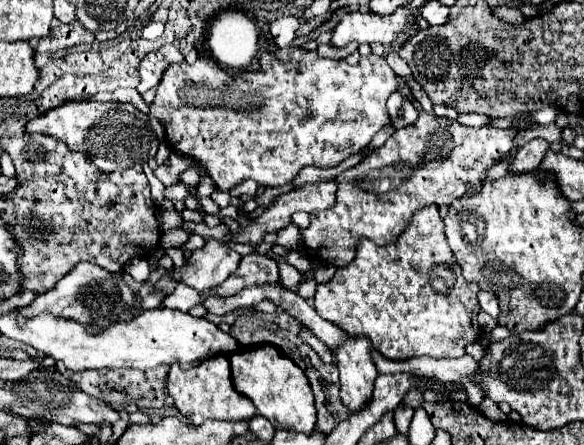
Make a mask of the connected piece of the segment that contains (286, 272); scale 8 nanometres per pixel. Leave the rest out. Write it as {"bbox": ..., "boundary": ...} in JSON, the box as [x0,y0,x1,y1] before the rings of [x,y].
{"bbox":[278,263,310,289],"boundary":[[[278,263],[278,267],[280,267],[280,283],[288,289],[298,289],[298,285],[310,277],[308,273],[300,273],[296,267],[288,263]]]}

